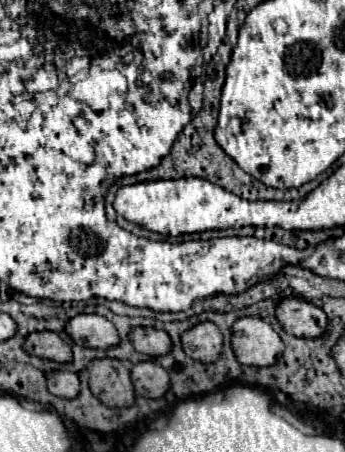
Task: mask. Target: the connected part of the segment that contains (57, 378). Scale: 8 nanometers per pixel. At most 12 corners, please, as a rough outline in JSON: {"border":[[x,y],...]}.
{"border":[[52,371],[48,391],[56,397],[74,399],[80,391],[78,375]]}

